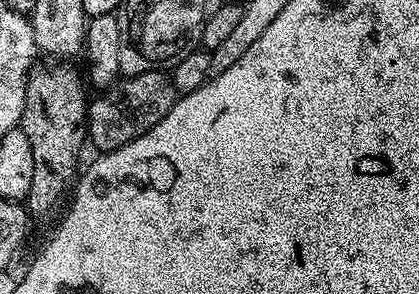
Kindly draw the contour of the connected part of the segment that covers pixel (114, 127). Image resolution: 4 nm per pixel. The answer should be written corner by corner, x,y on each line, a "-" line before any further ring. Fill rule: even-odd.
157,69
136,77
123,77
100,93
103,93
100,97
92,96
87,106
87,137
99,153
117,151
117,147
125,147
133,143
133,139
145,135
145,131
157,127
177,100
172,78

